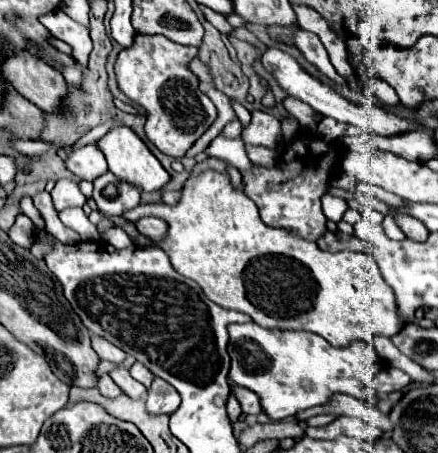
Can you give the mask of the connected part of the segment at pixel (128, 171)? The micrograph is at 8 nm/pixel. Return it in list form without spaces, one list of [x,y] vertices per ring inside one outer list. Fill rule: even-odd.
[[[115,126],[115,128],[111,128],[103,138],[97,140],[97,146],[99,146],[99,150],[105,156],[105,160],[109,164],[109,170],[119,180],[131,182],[131,184],[135,184],[137,188],[141,188],[145,192],[161,190],[169,182],[167,170],[159,164],[159,160],[151,154],[151,150],[147,148],[147,144],[129,126]]]

